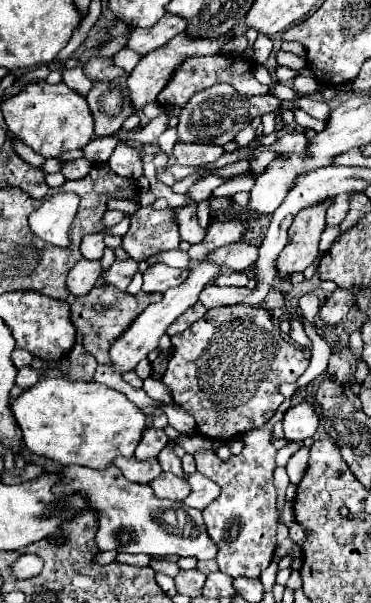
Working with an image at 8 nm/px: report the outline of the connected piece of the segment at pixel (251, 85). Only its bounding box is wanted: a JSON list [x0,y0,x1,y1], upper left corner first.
[159,55,269,107]

